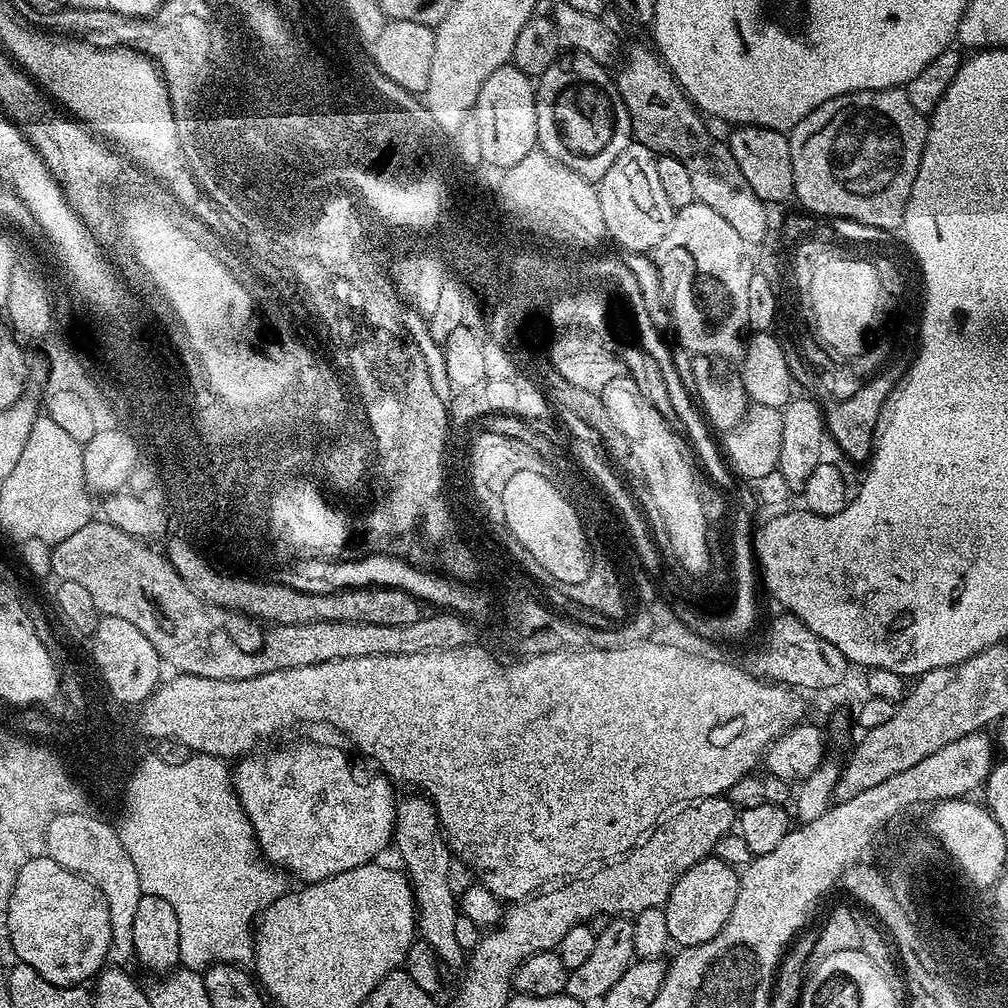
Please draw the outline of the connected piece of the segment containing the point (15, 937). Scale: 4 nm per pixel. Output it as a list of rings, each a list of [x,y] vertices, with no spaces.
[[[38,855],[21,866],[6,909],[8,909],[8,940],[16,951],[15,959],[21,964],[31,966],[51,984],[80,986],[88,982],[84,980],[91,981],[105,967],[108,947],[114,944],[108,904],[92,884],[74,872],[67,872],[47,855]]]

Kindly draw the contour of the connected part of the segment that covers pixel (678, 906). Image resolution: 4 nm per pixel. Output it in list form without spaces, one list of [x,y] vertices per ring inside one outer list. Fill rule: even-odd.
[[[709,858],[699,860],[690,870],[686,870],[686,874],[682,874],[682,878],[676,880],[670,898],[663,907],[666,924],[669,926],[669,934],[676,944],[677,942],[680,943],[680,946],[705,944],[711,940],[716,940],[723,933],[724,924],[730,918],[730,914],[736,905],[736,899],[740,894],[742,880],[739,875],[736,877],[736,872],[737,869],[733,865],[722,860]]]

